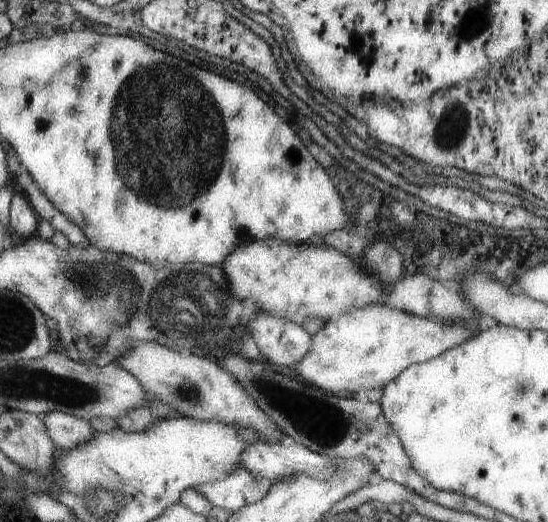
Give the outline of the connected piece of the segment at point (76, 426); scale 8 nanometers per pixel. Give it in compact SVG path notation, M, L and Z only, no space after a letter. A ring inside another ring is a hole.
M50 411L39 417L56 449L72 448L72 445L88 440L94 432L87 420L64 414L61 411Z

